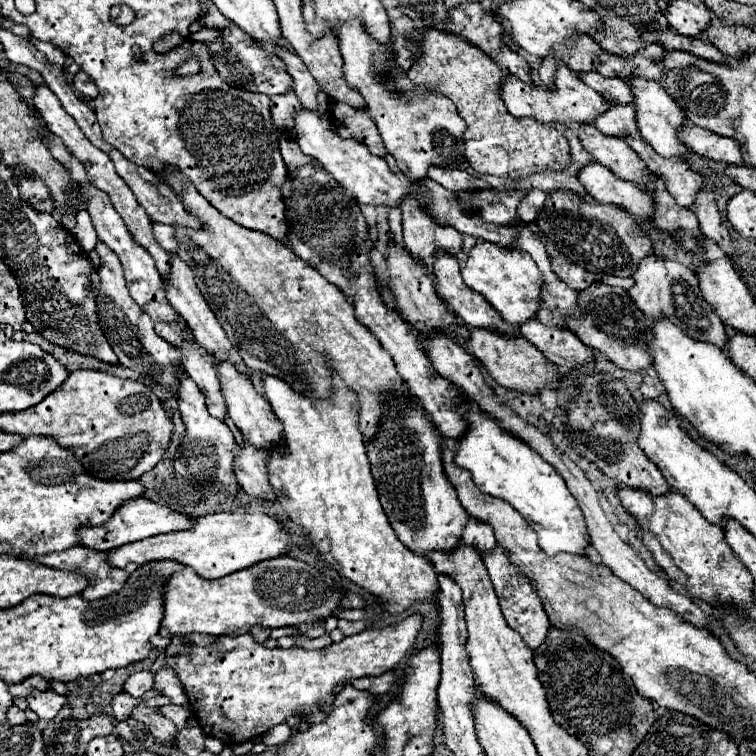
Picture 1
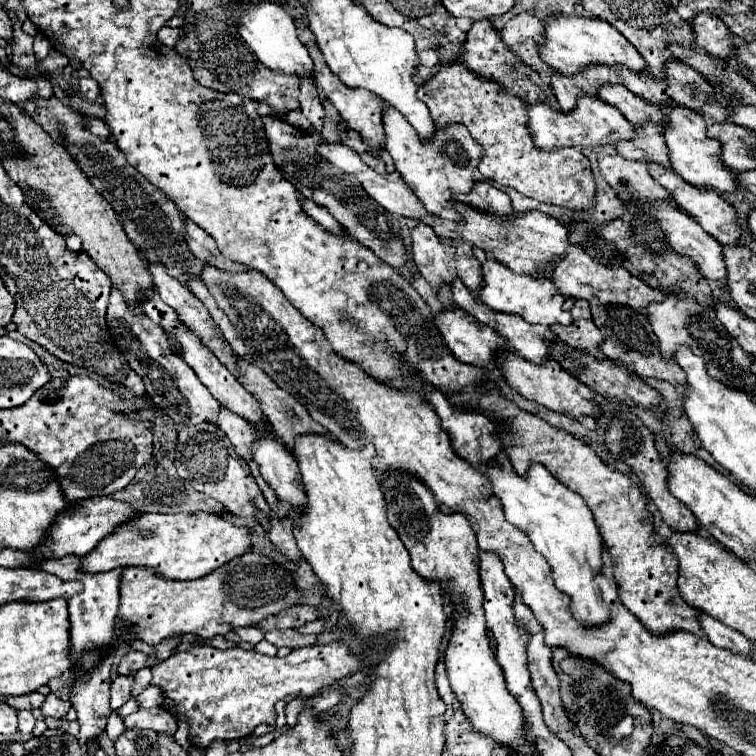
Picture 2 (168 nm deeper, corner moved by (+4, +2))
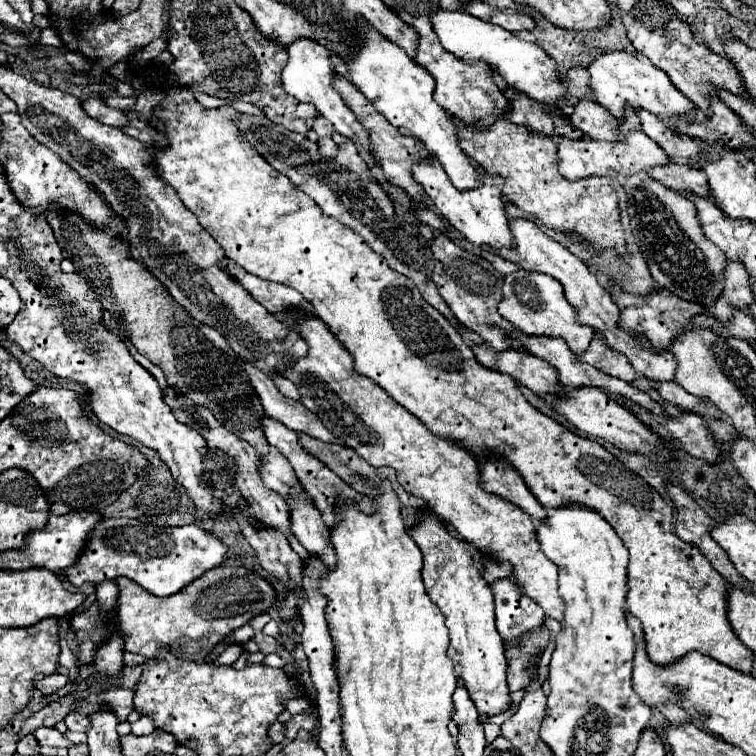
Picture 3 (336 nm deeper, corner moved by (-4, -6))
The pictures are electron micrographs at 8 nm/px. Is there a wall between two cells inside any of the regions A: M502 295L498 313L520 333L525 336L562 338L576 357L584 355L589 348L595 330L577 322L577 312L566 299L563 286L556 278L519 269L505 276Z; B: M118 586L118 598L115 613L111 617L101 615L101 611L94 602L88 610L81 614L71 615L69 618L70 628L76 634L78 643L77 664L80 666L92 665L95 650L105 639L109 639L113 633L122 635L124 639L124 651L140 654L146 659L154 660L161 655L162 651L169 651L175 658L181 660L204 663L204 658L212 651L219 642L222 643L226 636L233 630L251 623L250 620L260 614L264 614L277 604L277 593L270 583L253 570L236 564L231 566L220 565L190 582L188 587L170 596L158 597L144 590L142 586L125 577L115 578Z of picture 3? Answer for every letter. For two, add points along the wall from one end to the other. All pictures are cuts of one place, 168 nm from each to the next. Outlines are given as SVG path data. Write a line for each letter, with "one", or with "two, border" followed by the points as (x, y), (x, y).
A: one
B: one

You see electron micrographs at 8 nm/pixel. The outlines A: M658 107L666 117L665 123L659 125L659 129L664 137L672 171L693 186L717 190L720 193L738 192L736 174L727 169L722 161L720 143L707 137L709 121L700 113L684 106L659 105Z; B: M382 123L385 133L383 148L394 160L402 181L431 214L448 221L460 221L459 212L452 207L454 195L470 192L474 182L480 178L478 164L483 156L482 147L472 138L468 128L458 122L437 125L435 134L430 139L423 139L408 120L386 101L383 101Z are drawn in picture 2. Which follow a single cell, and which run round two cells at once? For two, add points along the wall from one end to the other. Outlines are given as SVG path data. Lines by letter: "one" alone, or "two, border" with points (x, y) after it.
A: one
B: one

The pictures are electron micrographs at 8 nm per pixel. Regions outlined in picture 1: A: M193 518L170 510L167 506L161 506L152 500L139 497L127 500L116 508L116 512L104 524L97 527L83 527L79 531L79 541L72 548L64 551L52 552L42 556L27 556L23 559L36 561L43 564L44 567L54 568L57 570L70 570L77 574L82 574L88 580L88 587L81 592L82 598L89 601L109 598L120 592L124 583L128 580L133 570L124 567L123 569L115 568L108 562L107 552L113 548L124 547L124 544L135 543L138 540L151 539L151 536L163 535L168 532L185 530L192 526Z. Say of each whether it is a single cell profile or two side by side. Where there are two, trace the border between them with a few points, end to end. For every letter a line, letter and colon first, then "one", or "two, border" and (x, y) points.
A: two, border (77, 545), (84, 545), (106, 553)

